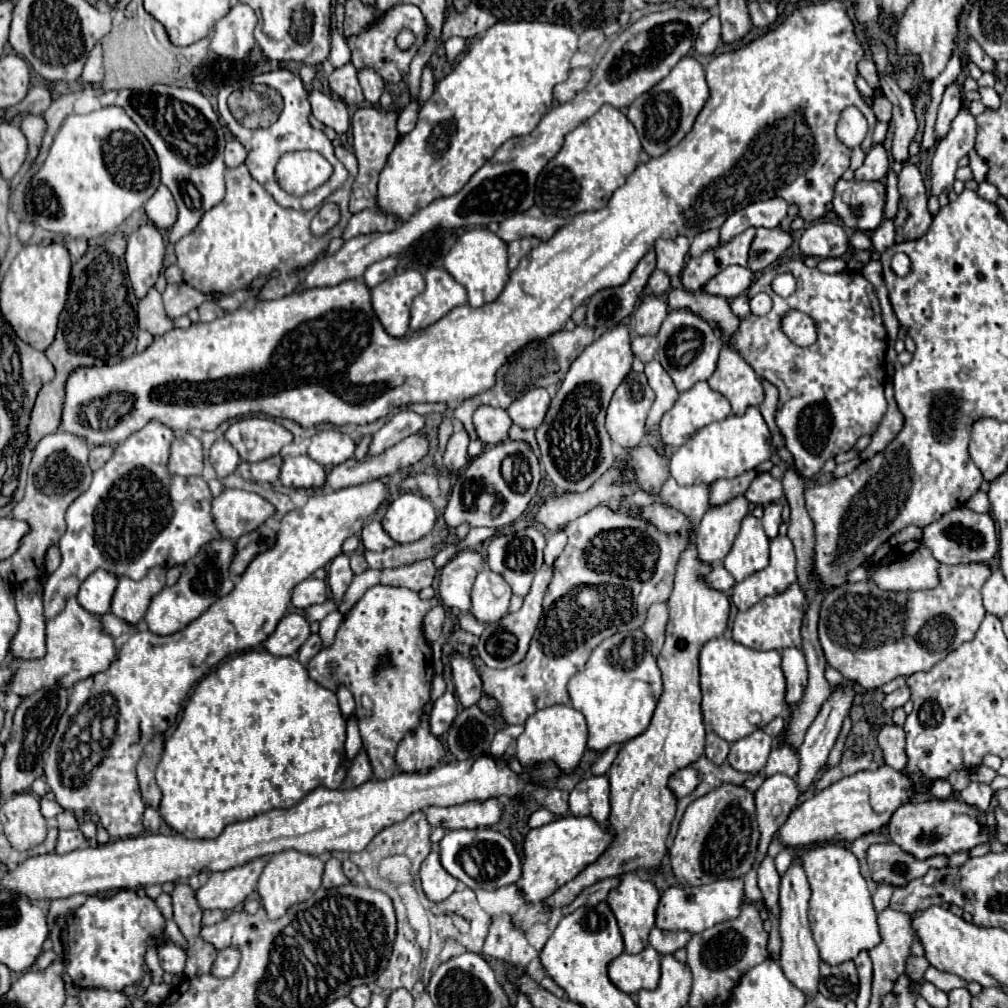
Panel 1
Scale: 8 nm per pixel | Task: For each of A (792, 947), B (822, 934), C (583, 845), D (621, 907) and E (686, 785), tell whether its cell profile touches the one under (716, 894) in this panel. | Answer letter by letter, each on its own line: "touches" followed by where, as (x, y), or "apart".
A: apart
B: apart
C: apart
D: touches (656, 908)
E: apart

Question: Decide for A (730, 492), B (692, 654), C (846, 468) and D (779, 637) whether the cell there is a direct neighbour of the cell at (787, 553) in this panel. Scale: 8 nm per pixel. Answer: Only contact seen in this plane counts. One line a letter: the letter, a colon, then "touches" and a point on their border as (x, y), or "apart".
A: apart
B: touches (730, 601)
C: apart
D: touches (766, 596)

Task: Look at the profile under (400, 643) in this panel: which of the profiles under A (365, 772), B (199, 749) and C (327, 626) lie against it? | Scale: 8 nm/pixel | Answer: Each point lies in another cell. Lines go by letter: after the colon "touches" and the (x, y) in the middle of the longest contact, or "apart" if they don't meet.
A: touches (369, 761)
B: touches (318, 682)
C: touches (335, 633)

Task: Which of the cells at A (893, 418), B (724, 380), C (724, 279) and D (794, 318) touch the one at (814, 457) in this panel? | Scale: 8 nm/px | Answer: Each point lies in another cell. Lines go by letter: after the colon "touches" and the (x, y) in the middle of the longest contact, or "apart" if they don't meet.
A: touches (886, 406)
B: touches (746, 362)
C: touches (750, 284)
D: touches (790, 338)

